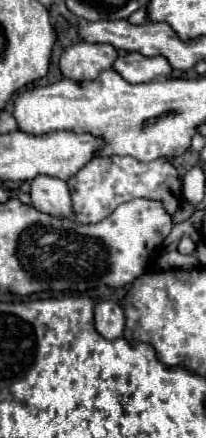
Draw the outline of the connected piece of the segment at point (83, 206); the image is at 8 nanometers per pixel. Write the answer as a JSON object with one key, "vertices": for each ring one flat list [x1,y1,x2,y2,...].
{"vertices":[[110,156,108,160,92,158,82,166,70,180,68,188,72,194,72,206,80,224,94,224,110,216,116,206,134,198,148,198,160,202,168,214,174,214,182,206,182,182,176,168,168,160,138,162,132,156]]}

